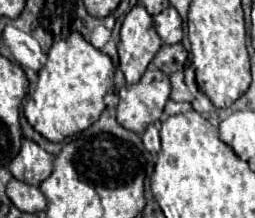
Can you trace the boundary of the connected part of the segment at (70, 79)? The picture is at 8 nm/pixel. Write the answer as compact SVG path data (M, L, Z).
M72 33L68 39L50 47L48 61L38 71L38 83L24 107L24 115L28 123L48 141L64 141L98 121L106 107L104 95L112 89L112 77L112 59L92 47L80 33Z

